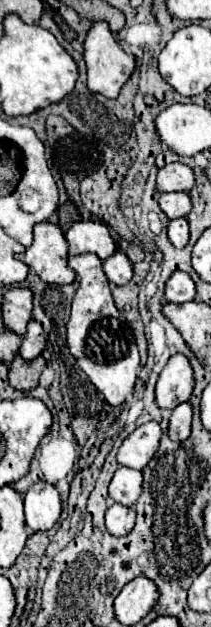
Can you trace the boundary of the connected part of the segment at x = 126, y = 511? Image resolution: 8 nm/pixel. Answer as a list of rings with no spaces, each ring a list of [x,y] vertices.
[[[111,504],[105,514],[105,526],[115,536],[125,536],[133,530],[135,524],[135,510],[131,506]]]

